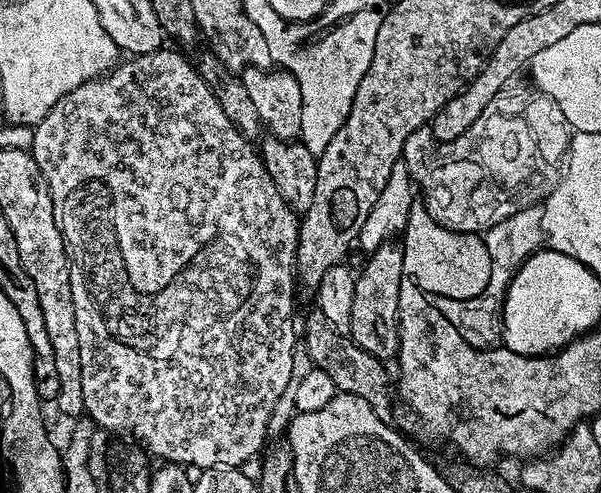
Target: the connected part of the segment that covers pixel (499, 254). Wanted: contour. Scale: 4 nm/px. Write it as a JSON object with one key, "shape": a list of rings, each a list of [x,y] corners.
{"shape":[[[538,207],[522,209],[516,215],[496,222],[484,233],[486,250],[490,256],[490,276],[485,278],[483,285],[486,286],[482,294],[479,297],[467,296],[465,299],[445,297],[438,301],[444,319],[448,319],[448,323],[452,323],[452,327],[456,327],[456,331],[460,331],[462,338],[474,349],[488,349],[503,340],[502,309],[506,289],[525,261],[543,248],[542,237],[544,241],[542,209]]]}

